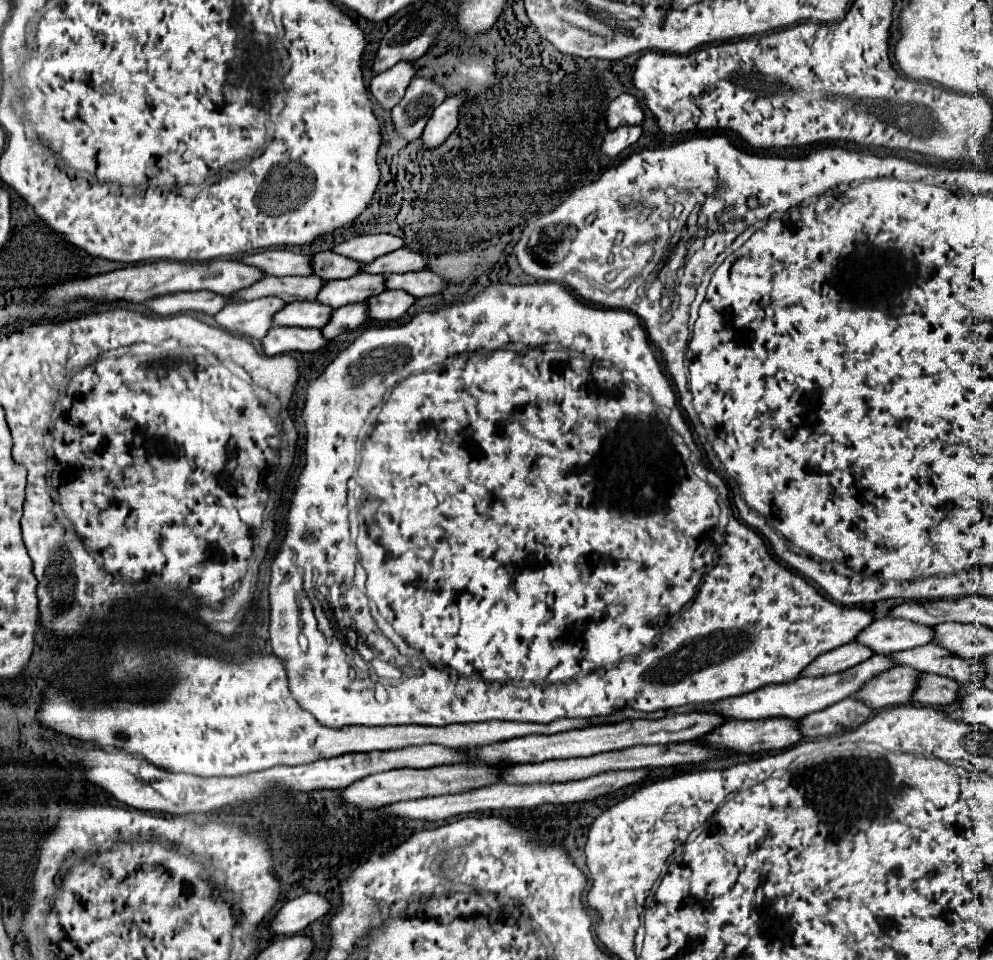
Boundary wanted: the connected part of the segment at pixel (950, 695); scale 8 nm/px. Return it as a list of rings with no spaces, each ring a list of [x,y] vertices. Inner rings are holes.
[[[921,674],[921,680],[917,680],[917,688],[913,692],[913,702],[923,706],[945,706],[951,704],[959,692],[961,686],[951,678]]]

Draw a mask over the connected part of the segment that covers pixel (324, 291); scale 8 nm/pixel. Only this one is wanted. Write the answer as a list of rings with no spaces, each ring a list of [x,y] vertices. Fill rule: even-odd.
[[[359,272],[343,280],[329,280],[319,290],[317,302],[327,304],[331,308],[341,308],[345,304],[355,304],[355,302],[367,302],[371,296],[377,296],[385,290],[383,282],[385,276],[375,276],[365,272]]]

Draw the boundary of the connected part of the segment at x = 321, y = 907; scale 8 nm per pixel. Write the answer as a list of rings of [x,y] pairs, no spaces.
[[[303,894],[295,900],[289,900],[277,916],[271,920],[269,930],[273,936],[293,936],[305,930],[311,922],[323,918],[329,912],[331,904],[317,894]]]

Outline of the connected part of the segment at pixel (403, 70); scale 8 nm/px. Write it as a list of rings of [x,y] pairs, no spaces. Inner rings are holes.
[[[399,62],[393,68],[371,78],[369,84],[371,96],[381,104],[383,110],[391,110],[403,98],[405,88],[413,80],[413,76],[415,76],[413,62]]]

